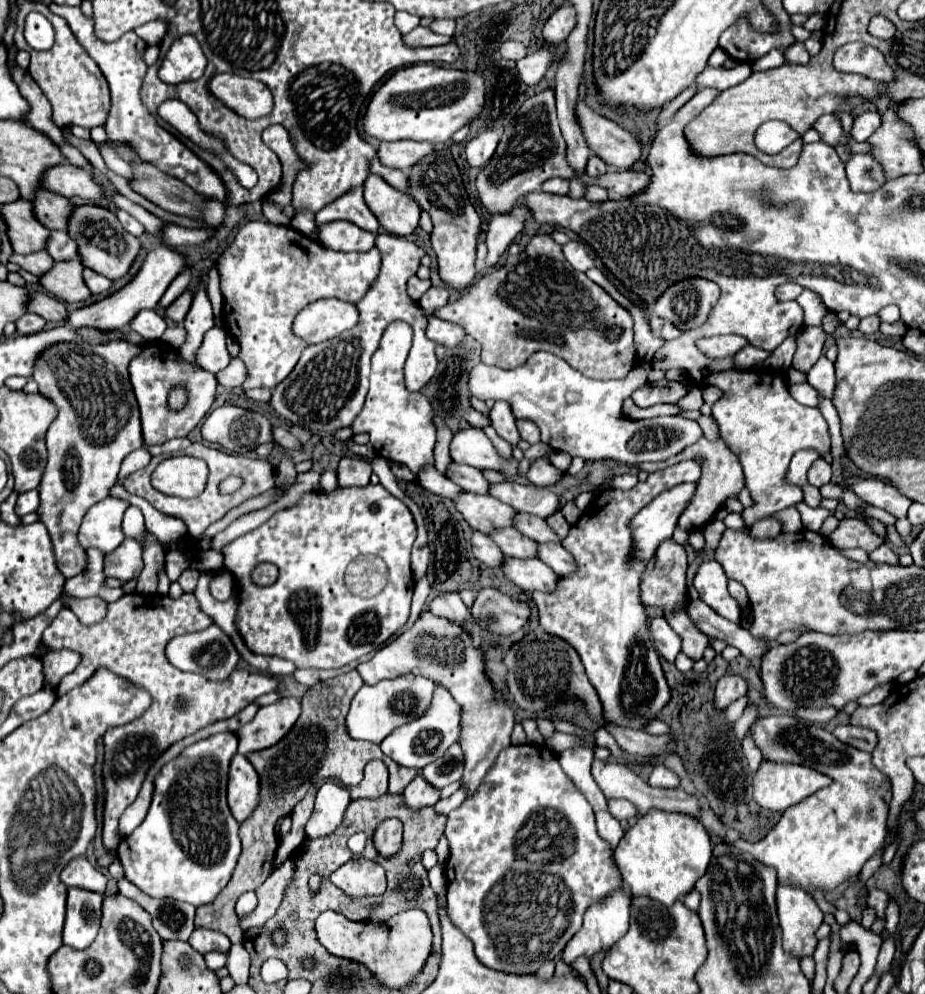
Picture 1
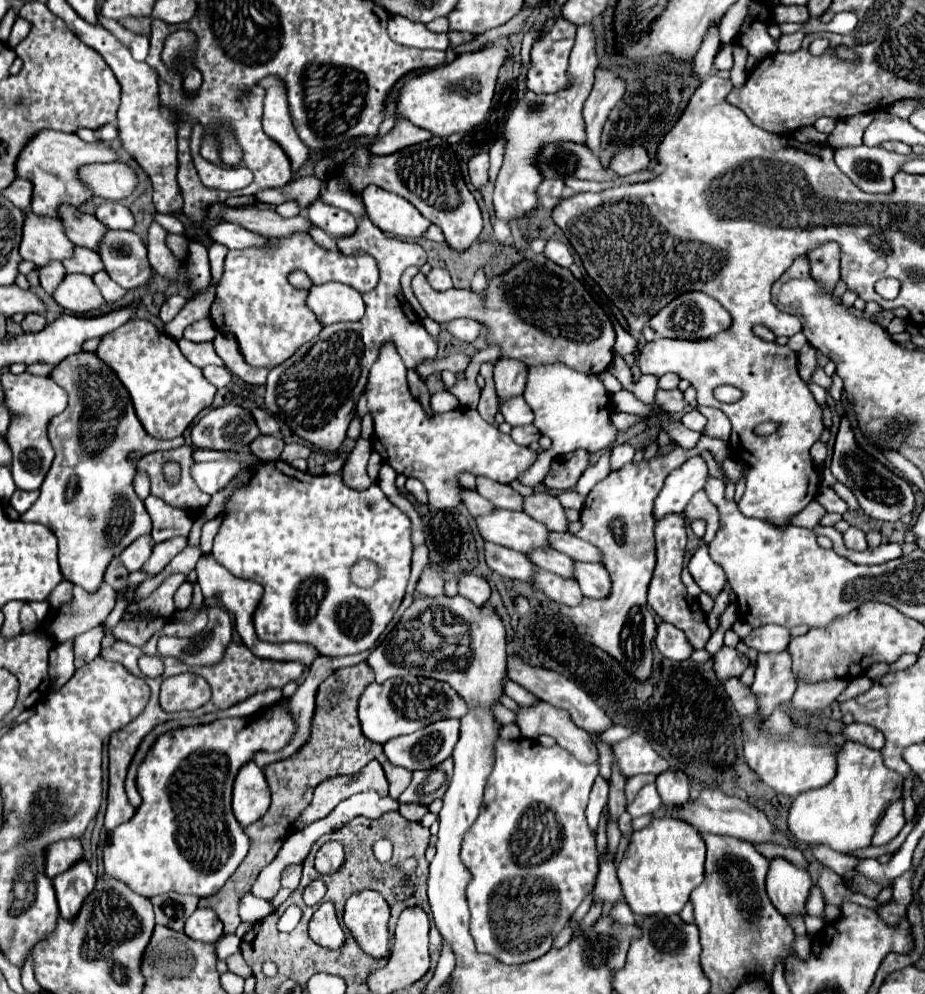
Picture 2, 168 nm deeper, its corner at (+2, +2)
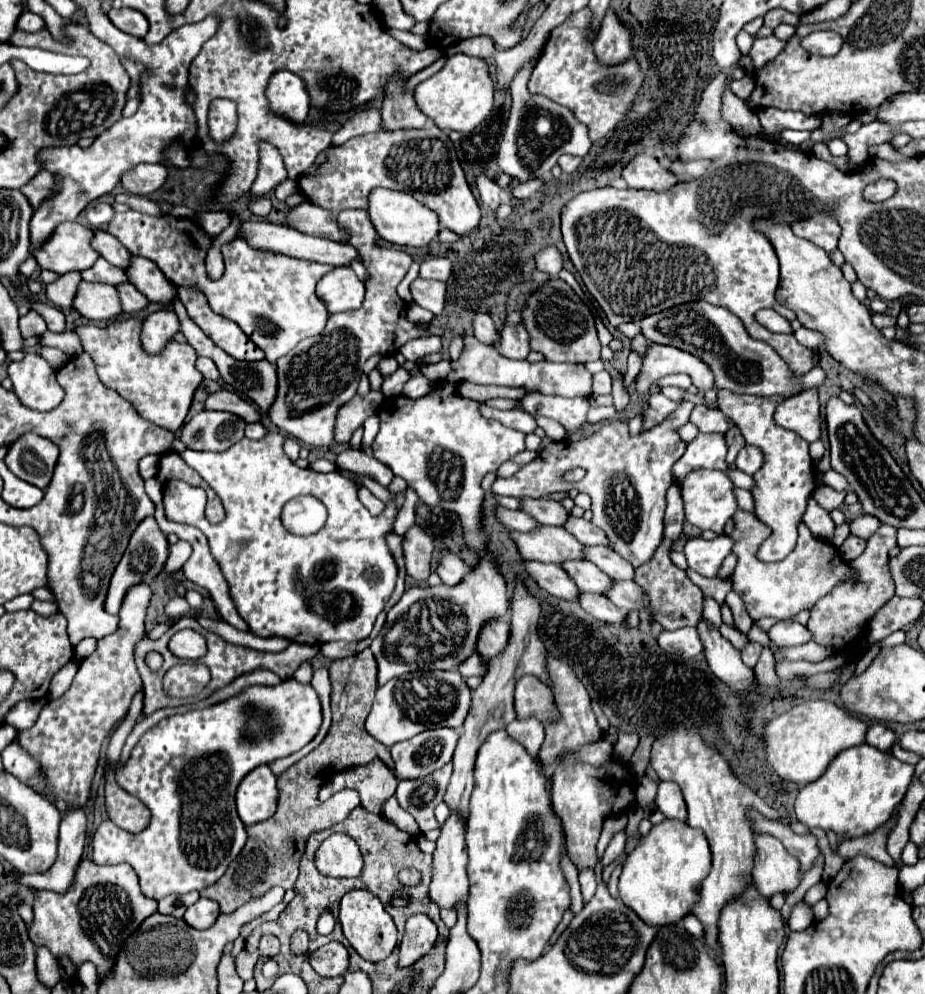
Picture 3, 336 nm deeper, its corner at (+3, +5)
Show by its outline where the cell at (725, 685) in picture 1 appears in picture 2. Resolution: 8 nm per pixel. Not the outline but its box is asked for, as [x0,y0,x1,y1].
[715,645,749,681]

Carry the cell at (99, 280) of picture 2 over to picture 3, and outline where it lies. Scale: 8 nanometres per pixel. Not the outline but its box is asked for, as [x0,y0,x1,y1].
[116,282,148,312]

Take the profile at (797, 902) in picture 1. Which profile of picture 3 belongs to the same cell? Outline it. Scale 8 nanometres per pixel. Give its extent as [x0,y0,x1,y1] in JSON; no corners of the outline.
[754,834,800,898]

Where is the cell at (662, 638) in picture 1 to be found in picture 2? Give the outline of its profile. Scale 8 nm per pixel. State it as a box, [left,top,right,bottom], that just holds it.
[655,623,695,661]

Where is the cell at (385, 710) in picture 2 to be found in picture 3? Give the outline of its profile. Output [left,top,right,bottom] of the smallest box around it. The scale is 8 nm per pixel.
[366,670,472,748]

